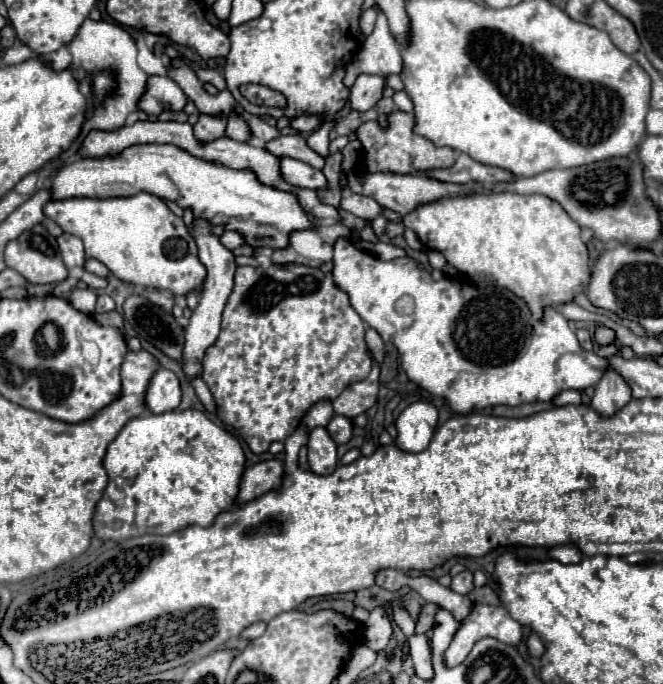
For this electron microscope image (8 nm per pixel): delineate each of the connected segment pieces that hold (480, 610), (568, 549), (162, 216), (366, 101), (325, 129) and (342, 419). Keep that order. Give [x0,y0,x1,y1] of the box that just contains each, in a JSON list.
[[444,604,522,664],[548,546,578,564],[44,192,206,296],[348,74,386,112],[308,120,336,156],[326,416,352,444]]

